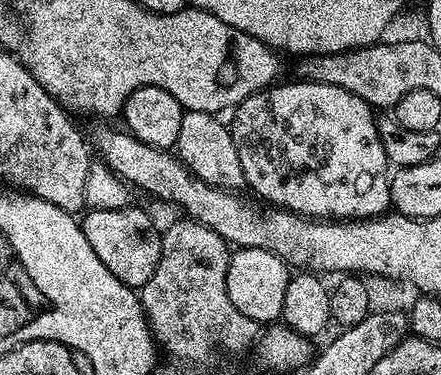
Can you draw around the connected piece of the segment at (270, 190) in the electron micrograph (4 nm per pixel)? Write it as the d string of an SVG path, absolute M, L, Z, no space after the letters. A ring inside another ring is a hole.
M290 80L284 86L272 84L266 90L258 90L249 95L241 105L234 107L235 119L230 119L229 129L233 136L233 144L237 152L237 160L241 160L244 170L244 180L252 195L260 194L264 203L275 208L290 210L293 214L301 214L304 218L316 220L362 220L364 218L378 218L388 213L391 206L391 184L389 181L389 163L385 156L385 148L381 148L379 123L373 107L361 96L353 96L353 92L345 92L345 88L337 88L333 84L317 84L302 80Z

